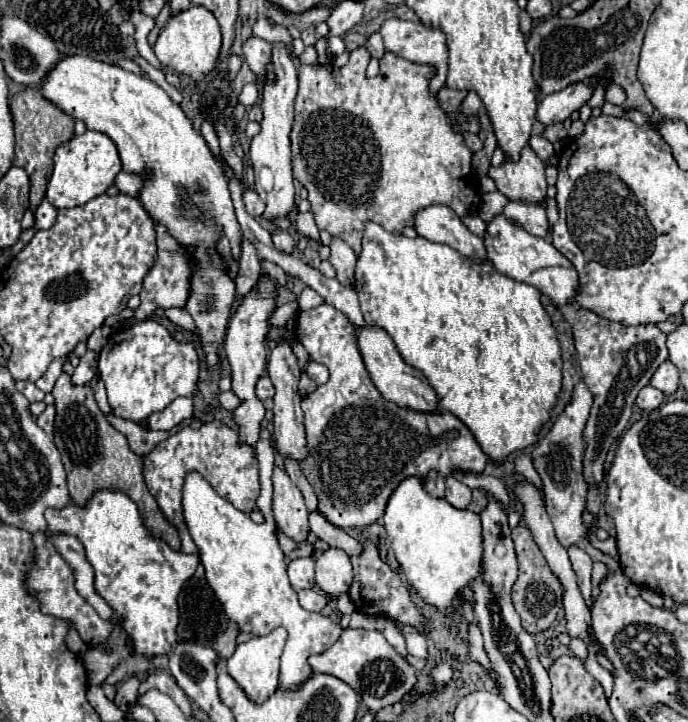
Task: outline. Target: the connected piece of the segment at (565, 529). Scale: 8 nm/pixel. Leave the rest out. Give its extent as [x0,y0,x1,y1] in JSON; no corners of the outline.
[532,382,619,574]

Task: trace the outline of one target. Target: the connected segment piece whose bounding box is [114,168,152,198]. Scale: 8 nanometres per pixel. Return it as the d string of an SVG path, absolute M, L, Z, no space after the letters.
M146 168L142 174L132 174L132 172L120 172L114 180L114 186L120 190L120 194L126 194L126 196L132 196L132 198L138 198L142 188L144 188L144 182L152 176L152 170Z

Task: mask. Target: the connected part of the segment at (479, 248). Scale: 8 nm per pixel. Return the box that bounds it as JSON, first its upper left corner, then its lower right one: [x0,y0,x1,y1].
[414,204,486,260]

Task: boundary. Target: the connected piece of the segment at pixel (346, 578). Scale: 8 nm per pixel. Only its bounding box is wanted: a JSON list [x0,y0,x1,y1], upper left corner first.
[316,548,352,600]

